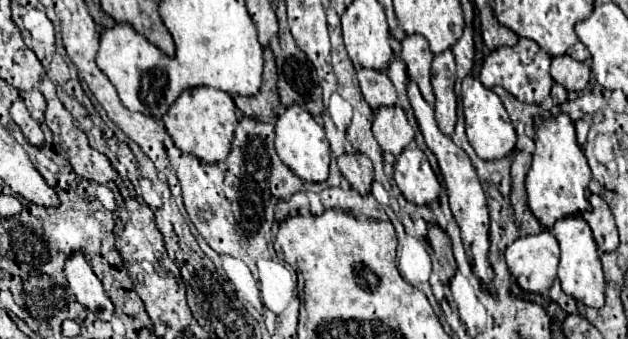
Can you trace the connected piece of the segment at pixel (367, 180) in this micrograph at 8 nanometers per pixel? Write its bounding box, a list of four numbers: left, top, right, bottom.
[338,153,374,195]

